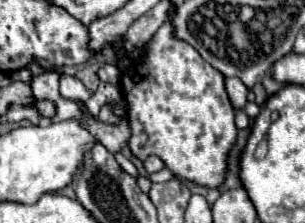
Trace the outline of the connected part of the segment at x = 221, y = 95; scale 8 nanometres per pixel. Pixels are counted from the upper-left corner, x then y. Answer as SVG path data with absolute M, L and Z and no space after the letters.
M166 21L146 45L144 59L134 61L132 67L122 73L120 83L122 95L126 97L130 107L128 119L132 137L128 147L132 149L132 153L140 161L144 161L150 155L156 155L176 177L208 189L218 189L226 181L228 153L236 143L238 133L234 125L234 109L224 91L224 75L216 71L212 65L208 65L192 45L174 39L172 25L170 21Z

